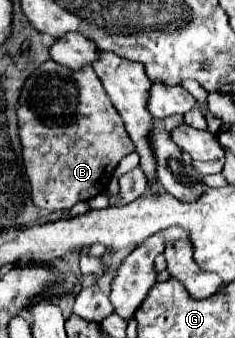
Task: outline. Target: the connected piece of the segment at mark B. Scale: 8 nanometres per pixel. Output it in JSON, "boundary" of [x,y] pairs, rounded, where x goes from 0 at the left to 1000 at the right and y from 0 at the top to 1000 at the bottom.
{"boundary":[[[187,180],[102,246],[77,293],[77,399],[94,423],[102,506],[128,530],[136,595],[170,618],[264,624],[298,618],[332,595],[374,595],[426,577],[502,488],[502,476],[570,447],[570,423],[545,405],[502,328],[477,317],[468,293],[443,281],[409,216],[383,192],[315,210],[298,198],[255,198],[238,180]]]}

